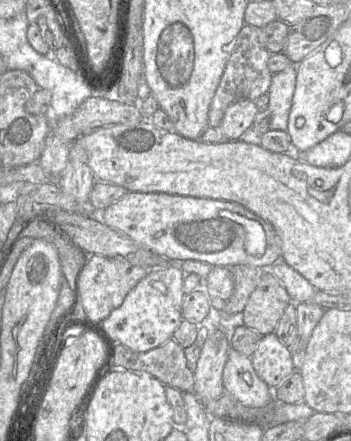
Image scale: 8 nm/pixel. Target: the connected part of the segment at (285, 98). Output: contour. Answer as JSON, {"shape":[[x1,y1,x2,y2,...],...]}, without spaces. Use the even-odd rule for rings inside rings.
{"shape":[[291,64,283,71,273,75,267,93,269,96,268,107,265,111,257,112,252,123,254,126,258,126,261,117,263,119,270,117,270,130,287,130,288,117,296,86,296,66,297,64]]}

